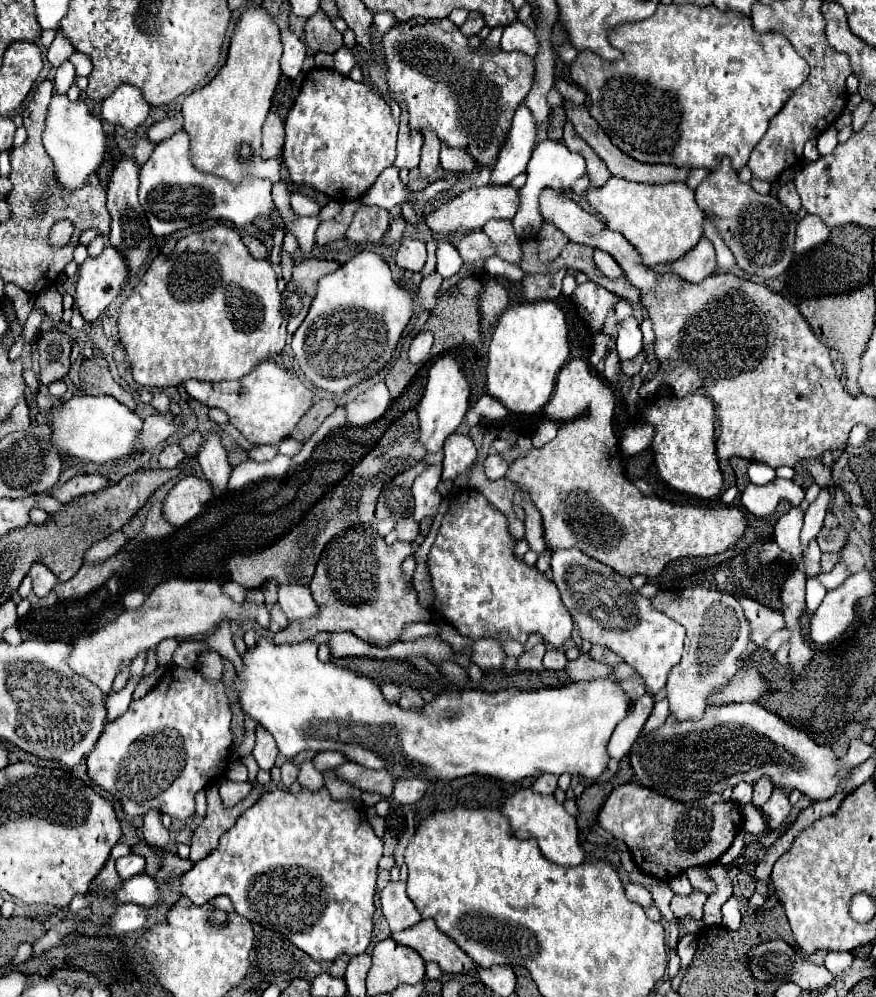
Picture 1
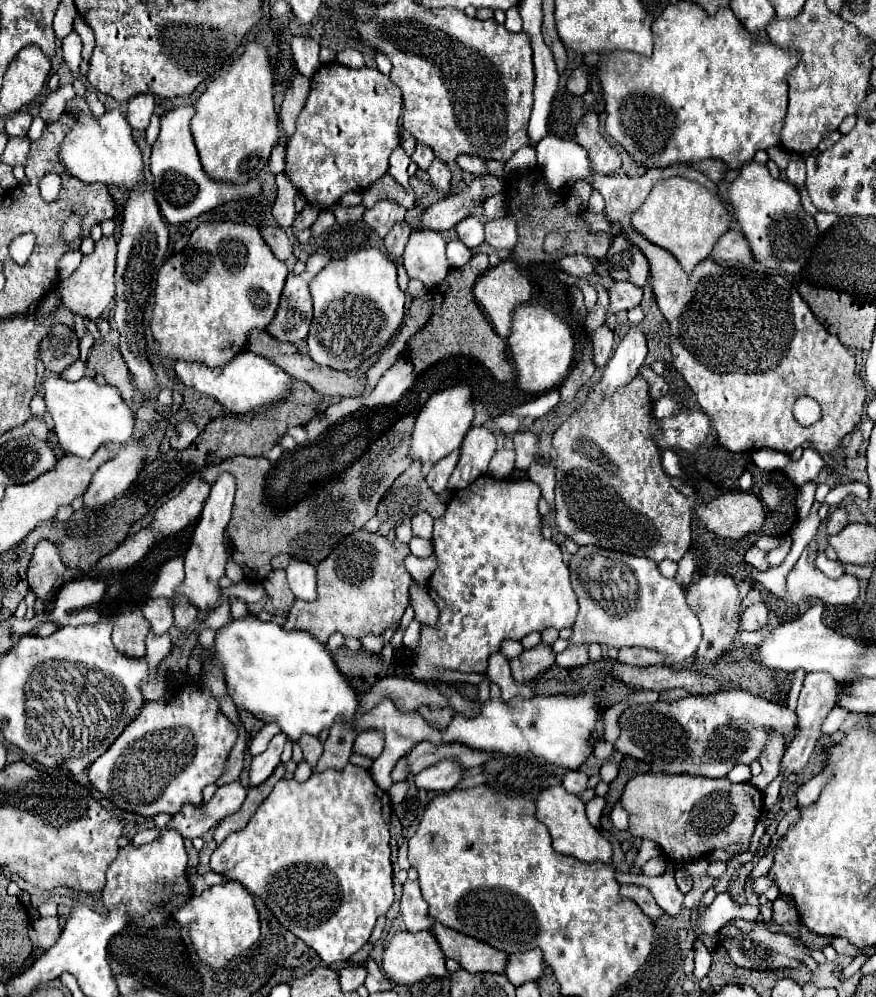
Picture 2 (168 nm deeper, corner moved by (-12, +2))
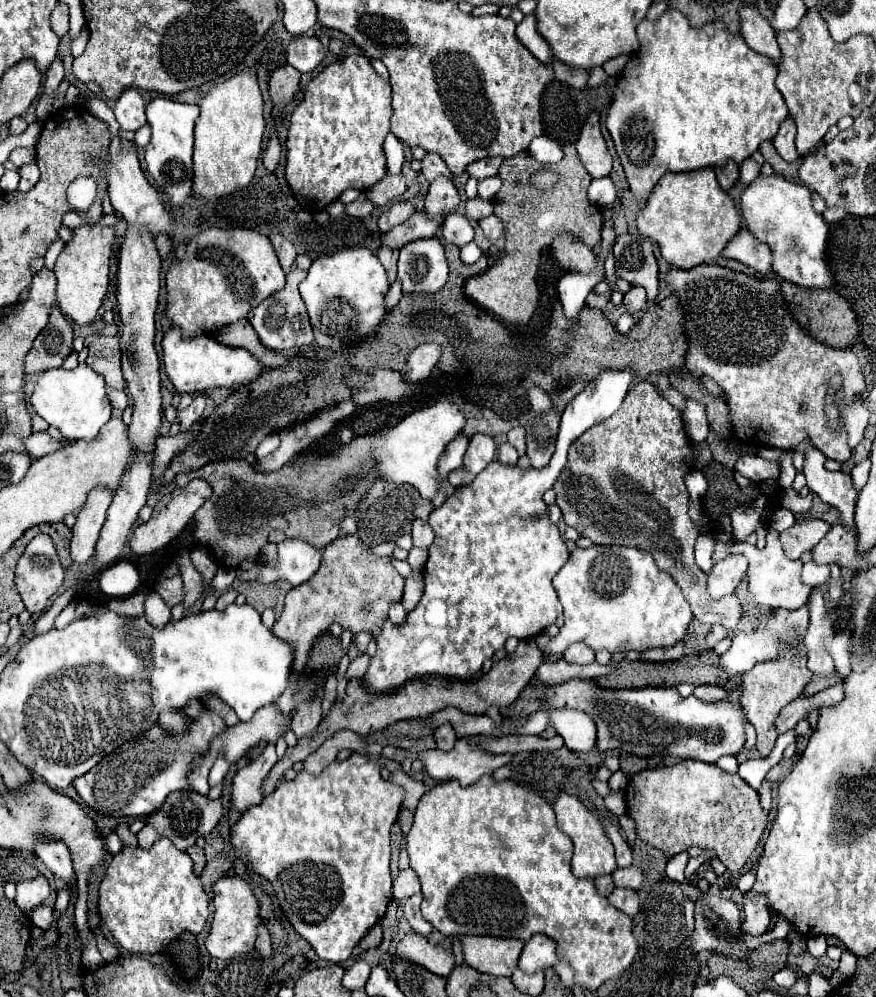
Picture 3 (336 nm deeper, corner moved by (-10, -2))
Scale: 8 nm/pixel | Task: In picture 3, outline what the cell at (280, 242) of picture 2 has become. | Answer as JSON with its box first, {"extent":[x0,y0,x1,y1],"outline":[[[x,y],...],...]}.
{"extent":[270,234,296,272],"outline":[[[270,234],[270,242],[274,244],[278,258],[280,258],[280,266],[284,268],[284,272],[288,272],[296,260],[296,248],[292,246],[292,242],[288,242],[282,234]]]}

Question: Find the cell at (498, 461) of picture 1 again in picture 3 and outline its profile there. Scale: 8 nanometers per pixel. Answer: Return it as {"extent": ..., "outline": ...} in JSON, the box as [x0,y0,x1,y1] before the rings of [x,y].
{"extent":[498,444,518,464],"outline":[[[502,444],[500,448],[498,448],[498,460],[502,462],[502,464],[516,464],[516,460],[518,460],[518,452],[516,452],[516,448],[512,446],[512,444]]]}

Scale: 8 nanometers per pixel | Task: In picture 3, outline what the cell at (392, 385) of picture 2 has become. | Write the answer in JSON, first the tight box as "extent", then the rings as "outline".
{"extent":[402,342,442,382],"outline":[[[426,342],[420,344],[408,358],[406,362],[406,370],[402,370],[406,374],[406,378],[410,378],[410,382],[420,382],[422,378],[428,378],[434,370],[434,366],[438,364],[442,356],[442,346],[436,342]]]}

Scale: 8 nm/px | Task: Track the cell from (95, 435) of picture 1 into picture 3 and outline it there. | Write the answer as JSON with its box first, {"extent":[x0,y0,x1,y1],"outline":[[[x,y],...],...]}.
{"extent":[30,364,112,442],"outline":[[[78,364],[74,370],[66,370],[66,368],[44,370],[36,380],[36,388],[30,396],[30,404],[38,416],[42,416],[48,424],[56,426],[66,440],[74,440],[74,442],[96,438],[96,434],[110,420],[112,414],[112,406],[106,400],[106,392],[104,392],[104,378],[86,364]]]}

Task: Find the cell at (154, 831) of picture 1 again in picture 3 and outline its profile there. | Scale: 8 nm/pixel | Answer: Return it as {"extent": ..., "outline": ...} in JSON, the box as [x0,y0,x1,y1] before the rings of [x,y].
{"extent":[98,838,208,954],"outline":[[[160,838],[152,848],[122,848],[110,862],[102,882],[98,884],[98,912],[112,932],[112,938],[126,948],[128,952],[140,954],[156,954],[168,946],[172,938],[182,932],[200,934],[206,928],[208,920],[208,894],[200,882],[200,878],[192,870],[192,860],[186,852],[176,850],[168,838]]]}

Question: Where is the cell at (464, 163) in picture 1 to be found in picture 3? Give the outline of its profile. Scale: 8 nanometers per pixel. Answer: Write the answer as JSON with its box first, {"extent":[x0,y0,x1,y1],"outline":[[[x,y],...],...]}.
{"extent":[466,156,502,180],"outline":[[[494,156],[494,158],[482,158],[482,160],[476,160],[474,164],[470,164],[466,168],[466,172],[476,178],[476,180],[484,180],[488,176],[496,176],[498,174],[498,168],[502,164],[502,158],[500,156]]]}

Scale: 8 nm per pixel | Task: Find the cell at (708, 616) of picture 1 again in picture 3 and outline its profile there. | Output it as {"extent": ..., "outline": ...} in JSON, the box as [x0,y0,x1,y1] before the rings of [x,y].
{"extent":[708,554,748,598],"outline":[[[732,554],[720,560],[708,574],[708,594],[712,594],[712,598],[722,598],[724,594],[732,594],[734,588],[744,578],[746,568],[748,560],[742,554]]]}

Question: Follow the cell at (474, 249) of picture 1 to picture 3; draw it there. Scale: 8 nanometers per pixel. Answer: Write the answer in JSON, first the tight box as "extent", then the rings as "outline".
{"extent":[442,212,474,246],"outline":[[[452,212],[444,218],[444,224],[442,224],[442,238],[450,244],[456,244],[456,246],[464,246],[468,242],[472,242],[474,238],[474,228],[470,226],[468,218],[458,214],[458,212]]]}

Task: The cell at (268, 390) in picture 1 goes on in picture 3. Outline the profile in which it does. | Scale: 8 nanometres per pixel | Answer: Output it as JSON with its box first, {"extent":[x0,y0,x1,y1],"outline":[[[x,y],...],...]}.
{"extent":[162,326,262,394],"outline":[[[170,326],[166,330],[162,340],[162,350],[164,350],[164,372],[180,394],[184,392],[194,394],[220,386],[224,388],[242,386],[258,378],[258,374],[262,374],[262,364],[248,350],[224,346],[206,334],[196,338],[184,338],[178,326]]]}

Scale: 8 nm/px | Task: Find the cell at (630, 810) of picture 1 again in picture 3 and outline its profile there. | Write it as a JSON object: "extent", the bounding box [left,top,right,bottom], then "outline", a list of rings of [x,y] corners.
{"extent":[626,760,768,874],"outline":[[[680,760],[674,766],[660,766],[634,774],[626,786],[626,804],[628,816],[636,820],[636,832],[644,842],[660,848],[668,856],[688,850],[690,846],[714,850],[732,874],[744,868],[768,824],[768,812],[760,806],[760,794],[750,784],[738,774],[724,772],[722,768],[700,760]]]}

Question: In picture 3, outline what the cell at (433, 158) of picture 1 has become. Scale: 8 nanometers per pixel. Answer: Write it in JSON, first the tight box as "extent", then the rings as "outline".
{"extent":[426,176,460,218],"outline":[[[440,176],[430,184],[426,194],[426,214],[430,218],[436,218],[440,214],[450,214],[456,210],[458,204],[460,204],[460,194],[454,188],[452,180]]]}

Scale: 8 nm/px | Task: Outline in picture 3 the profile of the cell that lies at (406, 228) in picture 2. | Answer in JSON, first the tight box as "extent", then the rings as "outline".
{"extent":[376,248,398,282],"outline":[[[380,248],[376,256],[378,256],[378,260],[382,262],[382,266],[386,268],[386,276],[388,276],[388,282],[394,282],[394,280],[396,280],[396,260],[398,260],[398,250]]]}

